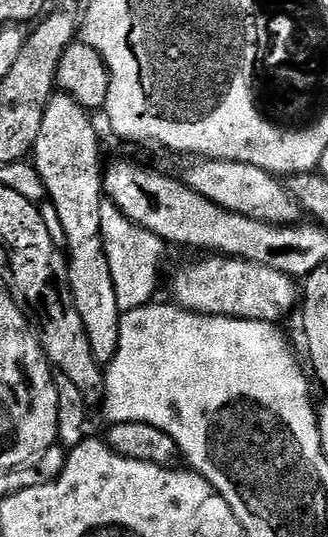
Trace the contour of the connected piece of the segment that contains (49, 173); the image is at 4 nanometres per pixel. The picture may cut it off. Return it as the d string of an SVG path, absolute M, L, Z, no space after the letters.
M55 92L50 95L40 136L32 151L32 165L46 186L46 198L58 213L62 234L66 237L64 253L70 268L70 291L76 312L84 320L92 356L105 368L116 356L120 344L120 320L123 312L116 302L116 287L112 280L108 257L101 236L101 204L104 201L104 161L98 130L91 111L83 108L72 95Z

